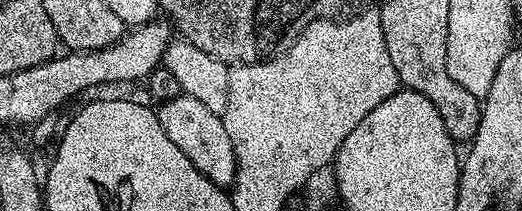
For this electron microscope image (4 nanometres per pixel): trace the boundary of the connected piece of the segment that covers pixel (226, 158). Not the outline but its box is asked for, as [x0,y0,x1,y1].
[158,95,237,189]

